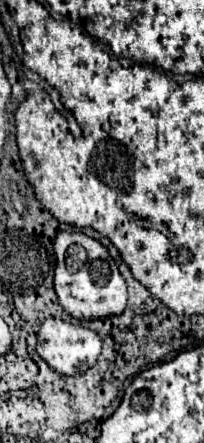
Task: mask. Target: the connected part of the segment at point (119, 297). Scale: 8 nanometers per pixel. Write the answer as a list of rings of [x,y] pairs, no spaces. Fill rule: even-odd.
[[[59,232],[55,238],[55,256],[57,256],[55,292],[57,292],[61,306],[71,316],[75,316],[79,320],[93,320],[93,318],[105,318],[105,316],[121,314],[125,310],[127,284],[125,284],[123,276],[119,274],[115,260],[109,256],[107,248],[99,240],[95,240],[83,232]],[[71,244],[81,244],[89,254],[85,268],[81,268],[79,272],[69,272],[65,266],[65,252]]]

